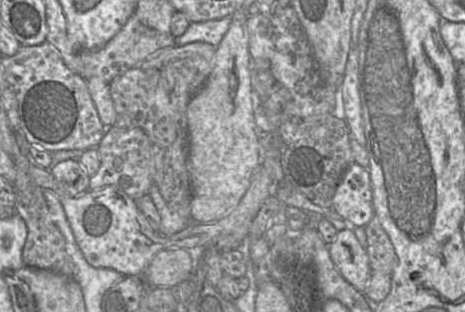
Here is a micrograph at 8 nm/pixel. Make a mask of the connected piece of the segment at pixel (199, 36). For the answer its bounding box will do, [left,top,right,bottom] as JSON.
[175,16,231,46]

